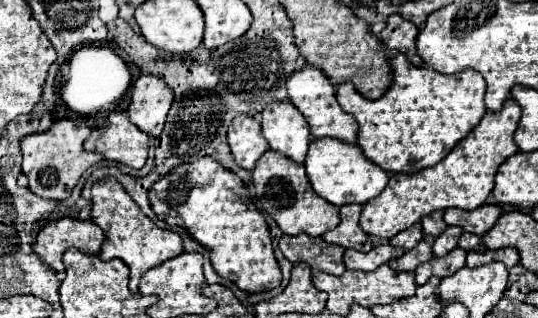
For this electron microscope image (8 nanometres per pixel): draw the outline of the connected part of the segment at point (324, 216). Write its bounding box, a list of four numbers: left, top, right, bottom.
[253,150,339,236]

